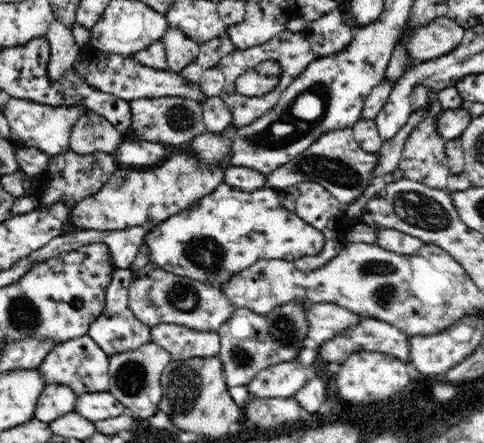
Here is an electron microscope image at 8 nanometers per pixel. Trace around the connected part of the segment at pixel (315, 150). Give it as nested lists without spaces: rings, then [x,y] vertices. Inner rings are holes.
[[[351,128],[328,130],[316,139],[307,150],[304,150],[303,154],[288,160],[286,164],[278,166],[272,172],[264,174],[264,177],[266,177],[264,188],[278,192],[301,182],[314,182],[324,187],[345,206],[350,205],[350,202],[354,202],[364,192],[364,189],[371,184],[370,170],[376,164],[377,154],[362,151],[356,143]]]

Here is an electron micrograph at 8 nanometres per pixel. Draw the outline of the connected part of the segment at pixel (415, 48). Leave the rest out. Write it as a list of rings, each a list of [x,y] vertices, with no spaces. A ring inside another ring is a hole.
[[[438,17],[426,26],[418,27],[406,40],[409,55],[418,60],[429,61],[435,58],[440,58],[445,54],[452,52],[462,42],[465,33],[465,28],[450,17]]]

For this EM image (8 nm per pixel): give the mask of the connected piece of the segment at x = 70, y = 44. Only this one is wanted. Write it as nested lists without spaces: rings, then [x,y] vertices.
[[[55,20],[46,33],[48,47],[50,47],[50,58],[48,58],[48,79],[60,82],[64,78],[64,73],[73,66],[76,57],[83,52],[74,41],[74,36],[70,33],[70,28],[64,23]]]

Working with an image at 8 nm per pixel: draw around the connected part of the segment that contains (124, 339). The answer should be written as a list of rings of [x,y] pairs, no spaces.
[[[116,268],[112,273],[112,280],[106,286],[104,296],[104,312],[96,320],[88,324],[86,335],[107,354],[110,358],[114,355],[132,352],[144,344],[150,343],[151,328],[138,321],[134,313],[128,307],[129,288],[132,280],[132,273],[125,268]]]

